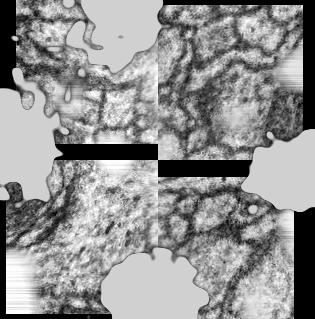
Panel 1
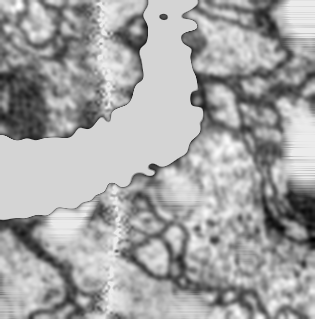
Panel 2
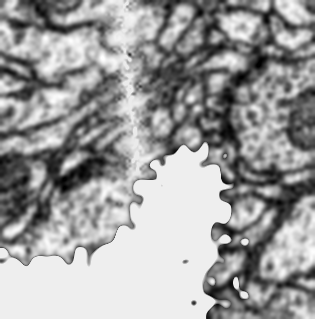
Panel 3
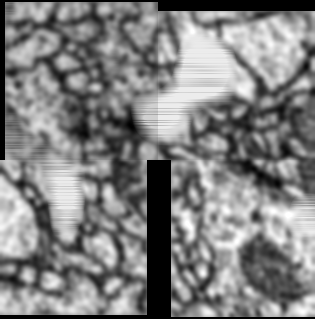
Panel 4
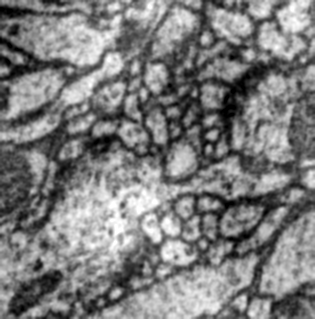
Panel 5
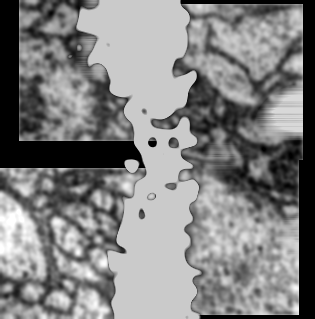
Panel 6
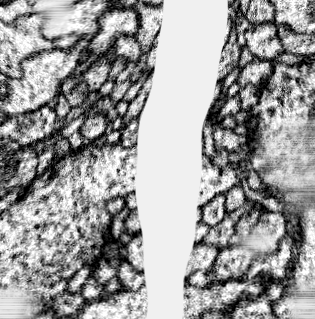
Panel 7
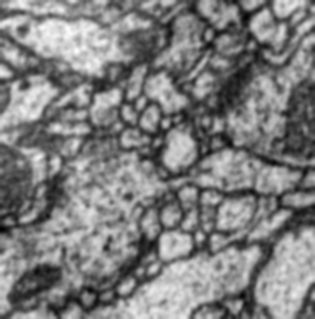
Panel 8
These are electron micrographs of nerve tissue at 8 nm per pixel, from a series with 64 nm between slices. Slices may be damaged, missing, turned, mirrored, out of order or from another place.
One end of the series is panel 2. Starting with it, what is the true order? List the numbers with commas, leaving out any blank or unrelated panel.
2, 1, 8, 5, 3, 7, 6, 4

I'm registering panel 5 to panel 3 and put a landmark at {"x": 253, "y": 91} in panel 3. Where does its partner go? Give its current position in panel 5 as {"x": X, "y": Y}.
{"x": 255, "y": 100}

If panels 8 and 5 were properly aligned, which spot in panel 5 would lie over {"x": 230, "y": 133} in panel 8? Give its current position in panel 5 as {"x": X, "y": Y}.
{"x": 234, "y": 140}

